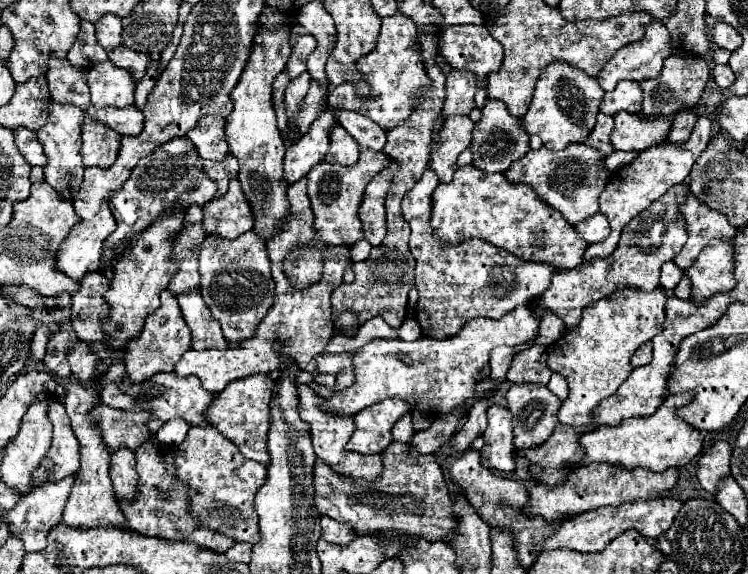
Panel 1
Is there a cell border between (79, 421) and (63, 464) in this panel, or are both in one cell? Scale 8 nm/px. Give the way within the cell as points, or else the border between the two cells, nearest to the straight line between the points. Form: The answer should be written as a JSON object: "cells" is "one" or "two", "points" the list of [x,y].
{"cells":"two","points":[[64,404],[70,418],[70,427],[79,443],[80,468],[75,476]]}

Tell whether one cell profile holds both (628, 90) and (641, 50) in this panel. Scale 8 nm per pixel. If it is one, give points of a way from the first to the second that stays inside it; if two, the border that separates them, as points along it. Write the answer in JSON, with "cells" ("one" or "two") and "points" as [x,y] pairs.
{"cells":"two","points":[[605,92],[614,91],[616,85],[620,81],[630,80],[639,82]]}

